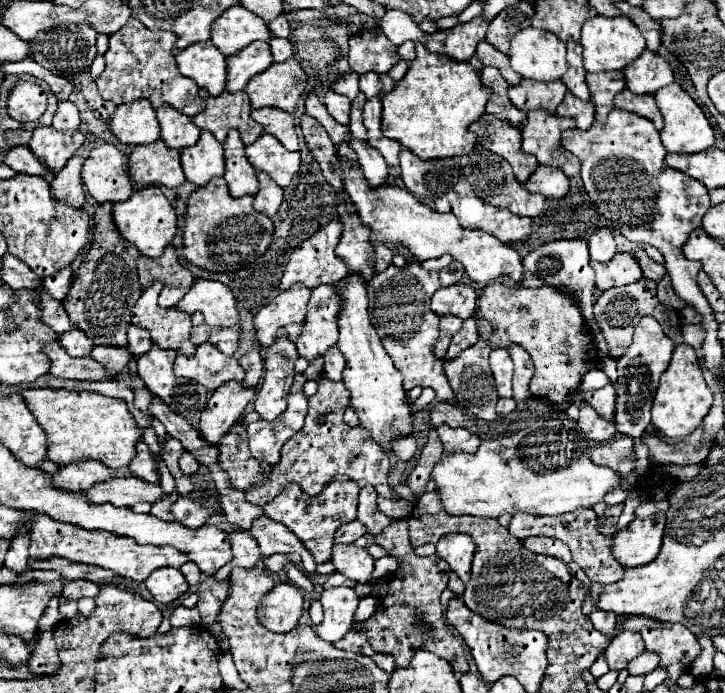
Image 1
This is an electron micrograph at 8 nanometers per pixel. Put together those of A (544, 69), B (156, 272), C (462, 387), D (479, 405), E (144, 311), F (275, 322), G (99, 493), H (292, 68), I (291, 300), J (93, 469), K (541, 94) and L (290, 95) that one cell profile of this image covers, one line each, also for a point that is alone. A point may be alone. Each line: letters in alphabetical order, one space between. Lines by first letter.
A
B
C D
E
F I
G
H L
J
K

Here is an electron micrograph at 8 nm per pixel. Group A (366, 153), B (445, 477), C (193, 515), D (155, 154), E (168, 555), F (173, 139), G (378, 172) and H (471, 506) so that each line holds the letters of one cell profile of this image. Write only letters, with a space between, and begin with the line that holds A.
A G
B H
C
D
E
F

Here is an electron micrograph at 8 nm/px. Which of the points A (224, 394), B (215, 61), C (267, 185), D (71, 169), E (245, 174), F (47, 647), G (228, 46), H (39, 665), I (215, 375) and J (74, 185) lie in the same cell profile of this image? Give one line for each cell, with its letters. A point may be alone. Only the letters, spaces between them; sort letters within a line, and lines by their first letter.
A
B
C
D J
E
F H
G
I

